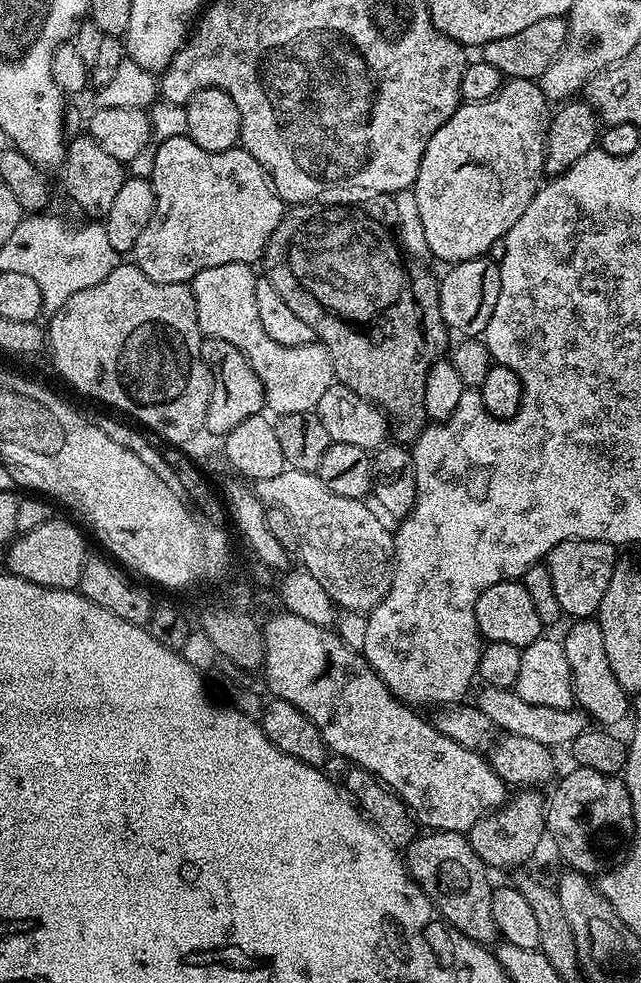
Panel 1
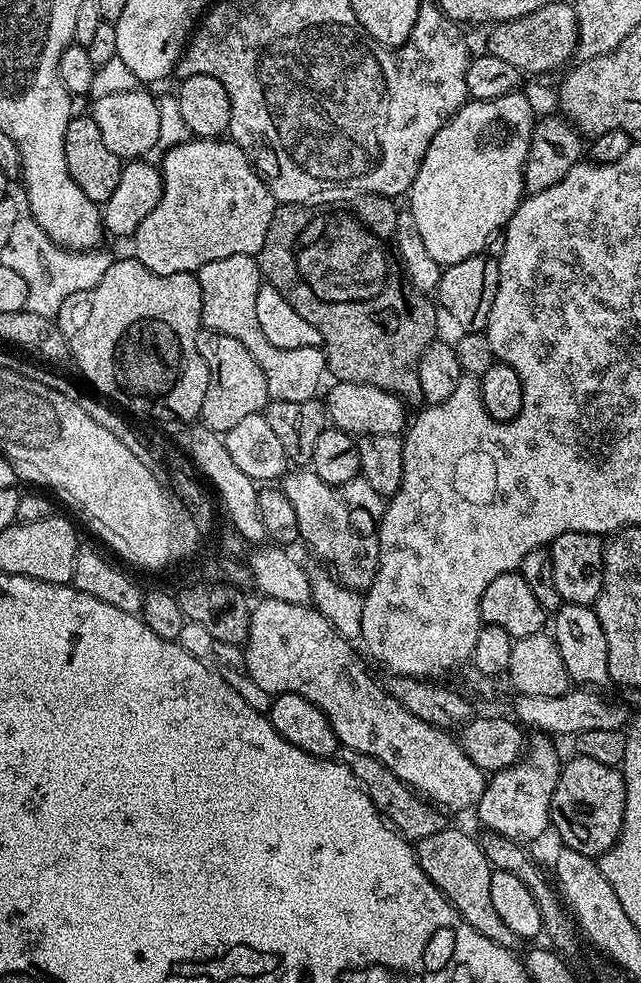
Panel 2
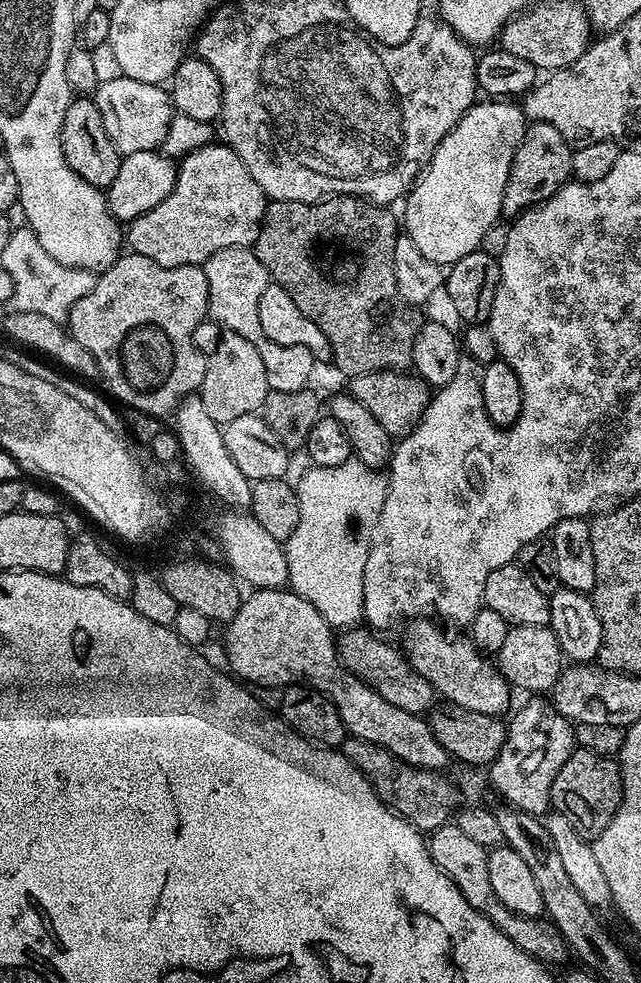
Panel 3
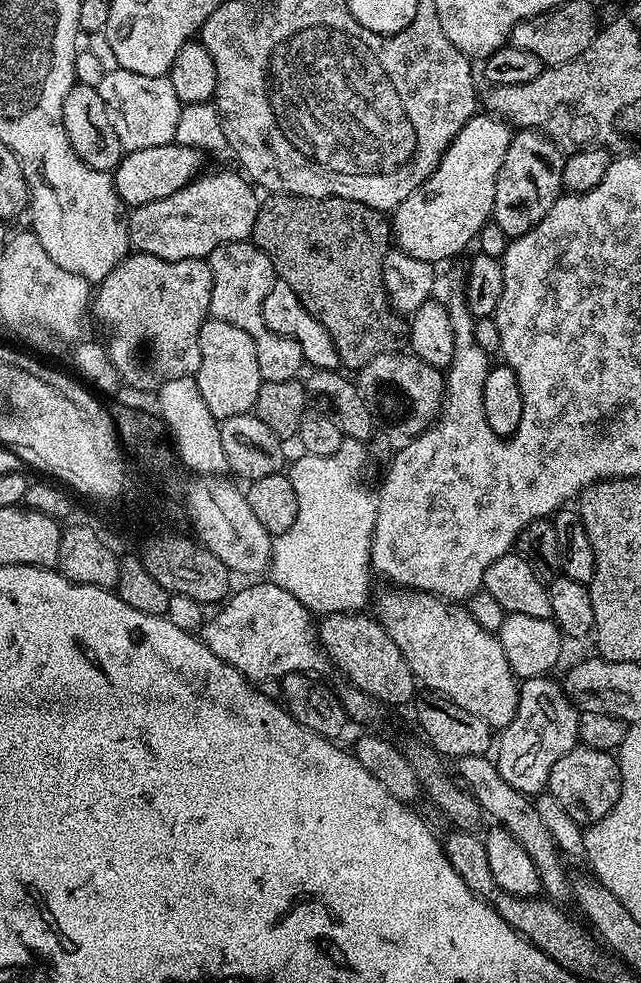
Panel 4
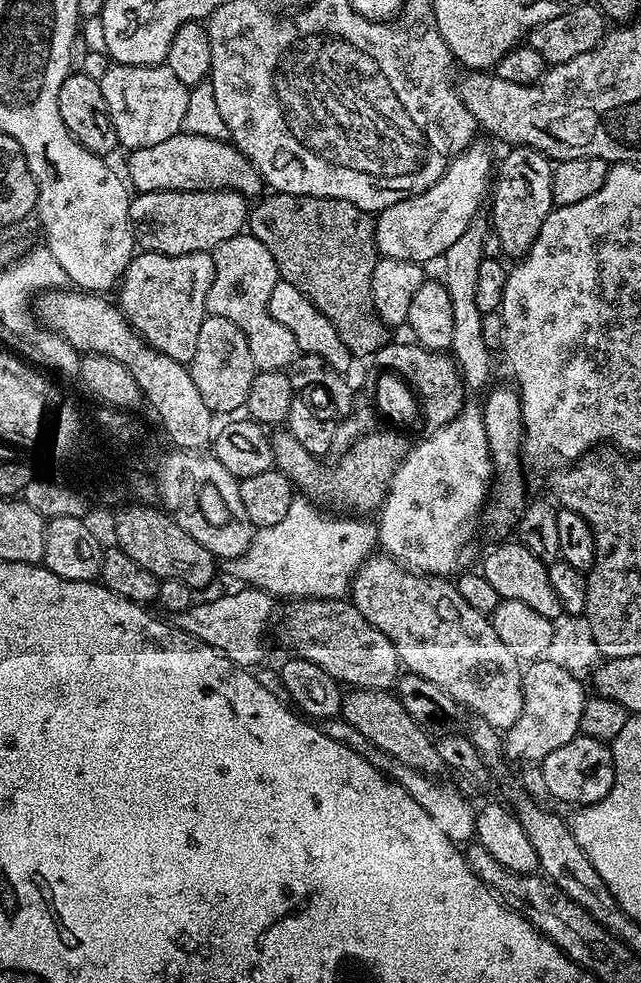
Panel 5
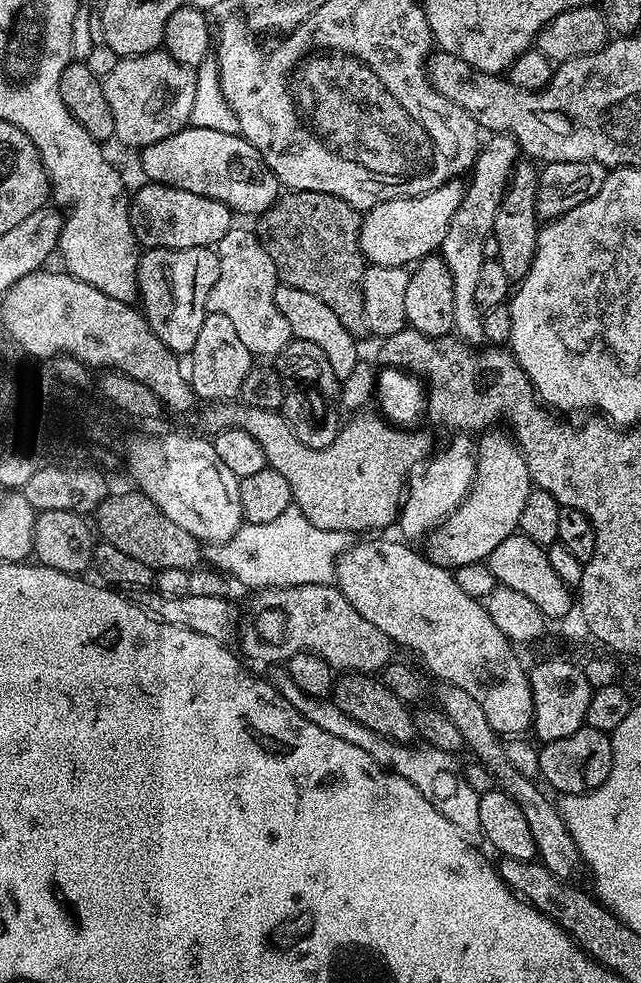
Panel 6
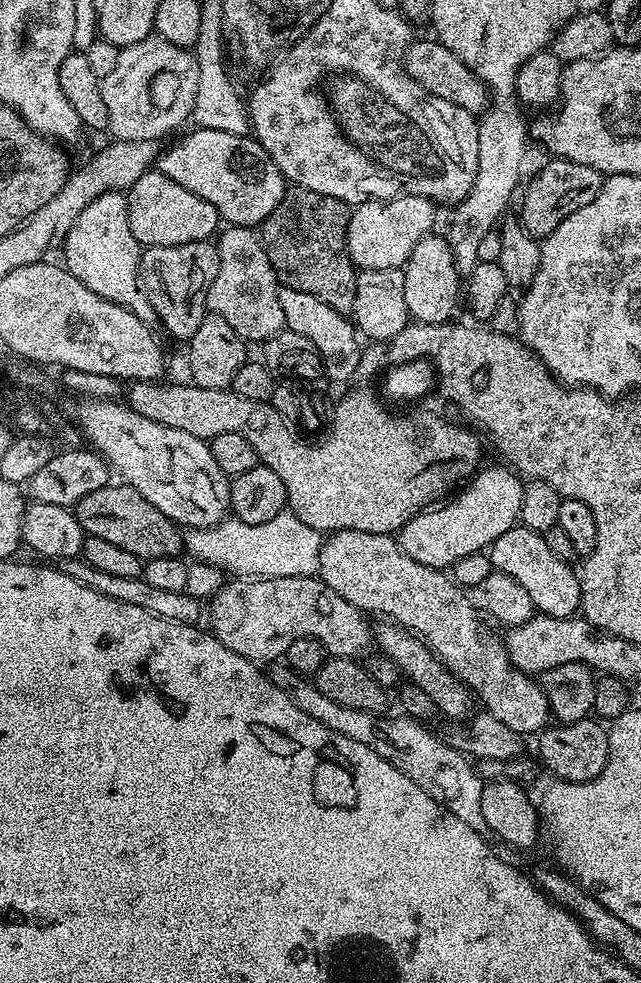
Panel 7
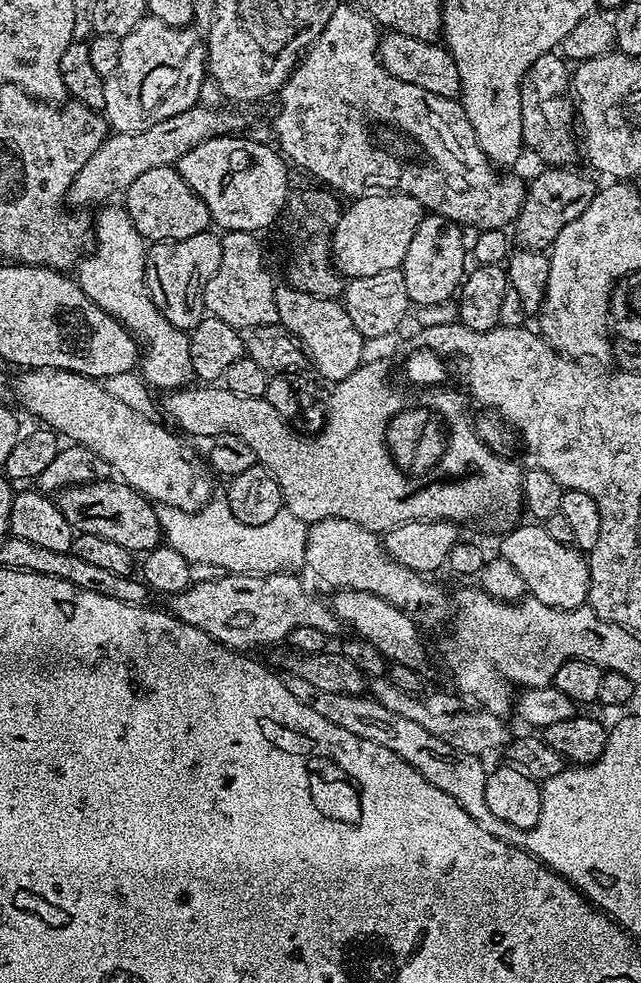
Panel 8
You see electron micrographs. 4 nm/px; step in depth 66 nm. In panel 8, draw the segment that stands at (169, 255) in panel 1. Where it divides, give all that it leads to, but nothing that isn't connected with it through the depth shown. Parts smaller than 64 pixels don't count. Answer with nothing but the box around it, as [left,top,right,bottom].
[122,166,212,242]

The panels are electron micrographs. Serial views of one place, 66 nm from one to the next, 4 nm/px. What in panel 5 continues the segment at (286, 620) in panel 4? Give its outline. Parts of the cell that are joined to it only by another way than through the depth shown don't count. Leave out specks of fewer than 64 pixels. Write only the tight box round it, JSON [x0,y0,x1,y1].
[170,586,277,670]

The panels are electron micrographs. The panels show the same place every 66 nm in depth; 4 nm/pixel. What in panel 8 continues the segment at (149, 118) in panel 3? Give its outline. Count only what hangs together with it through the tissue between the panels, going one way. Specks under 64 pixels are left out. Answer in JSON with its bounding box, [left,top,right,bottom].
[103,14,206,132]

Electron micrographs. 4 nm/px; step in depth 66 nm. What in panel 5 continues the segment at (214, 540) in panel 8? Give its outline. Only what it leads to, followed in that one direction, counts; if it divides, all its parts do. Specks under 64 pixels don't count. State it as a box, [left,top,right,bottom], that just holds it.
[226,499,378,600]

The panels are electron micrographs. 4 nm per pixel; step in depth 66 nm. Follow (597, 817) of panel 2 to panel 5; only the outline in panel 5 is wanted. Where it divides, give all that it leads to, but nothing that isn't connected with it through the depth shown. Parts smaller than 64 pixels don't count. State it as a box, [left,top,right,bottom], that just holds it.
[538,734,614,806]

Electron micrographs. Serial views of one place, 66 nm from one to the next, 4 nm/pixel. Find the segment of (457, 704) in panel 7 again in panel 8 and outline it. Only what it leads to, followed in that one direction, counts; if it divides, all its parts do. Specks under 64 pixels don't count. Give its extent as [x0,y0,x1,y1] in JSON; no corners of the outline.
[330,590,428,673]

